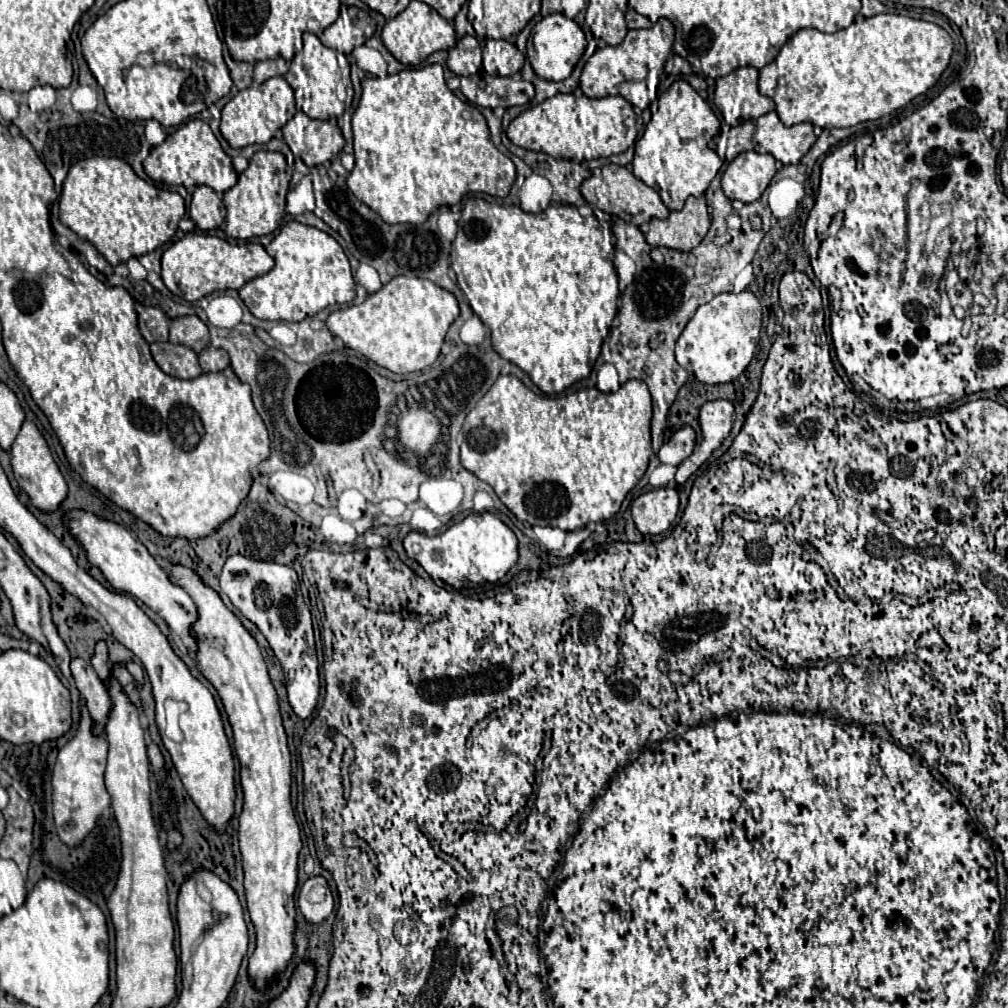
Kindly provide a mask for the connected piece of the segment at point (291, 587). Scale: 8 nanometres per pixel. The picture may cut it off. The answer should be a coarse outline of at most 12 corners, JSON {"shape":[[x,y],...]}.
{"shape":[[233,555],[221,589],[269,641],[289,705],[319,697],[311,613],[295,569]]}

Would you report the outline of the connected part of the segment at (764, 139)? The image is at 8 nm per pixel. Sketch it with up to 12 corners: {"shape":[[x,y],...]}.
{"shape":[[775,111],[755,125],[755,151],[797,165],[817,139],[811,123],[785,127]]}

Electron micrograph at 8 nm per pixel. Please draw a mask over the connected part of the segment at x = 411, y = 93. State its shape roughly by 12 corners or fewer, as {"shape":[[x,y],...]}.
{"shape":[[441,65],[365,77],[347,187],[385,223],[469,193],[513,161]]}

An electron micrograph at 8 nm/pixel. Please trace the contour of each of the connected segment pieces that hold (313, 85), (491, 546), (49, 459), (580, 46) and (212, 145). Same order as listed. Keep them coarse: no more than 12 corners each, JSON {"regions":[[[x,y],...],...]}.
{"regions":[[[303,33],[285,79],[311,119],[352,104],[347,57]],[[471,513],[403,547],[433,581],[495,583],[517,563],[515,533]],[[35,423],[11,445],[17,483],[37,509],[55,511],[65,483]],[[543,17],[527,41],[533,71],[563,81],[585,51],[581,27]],[[183,123],[153,147],[143,169],[153,181],[207,185],[237,183],[209,125]]]}

